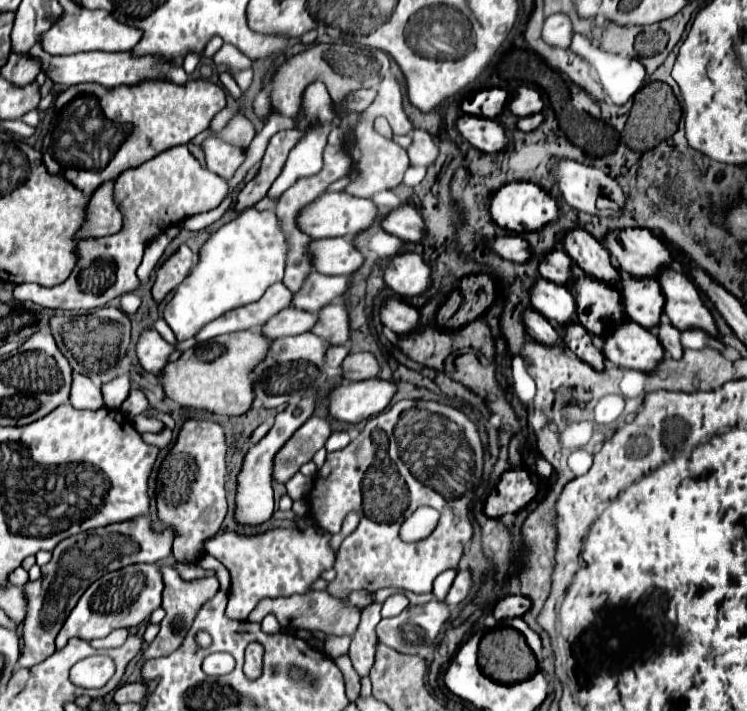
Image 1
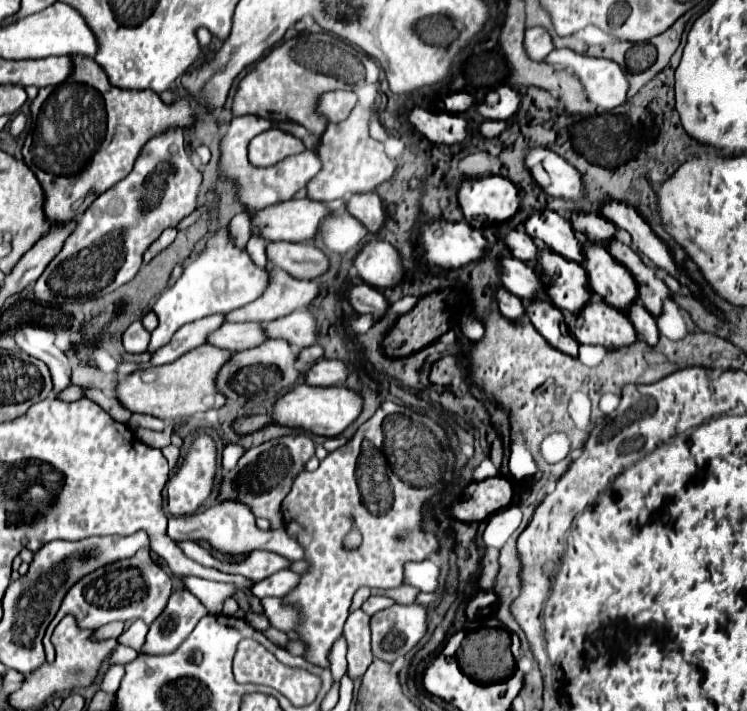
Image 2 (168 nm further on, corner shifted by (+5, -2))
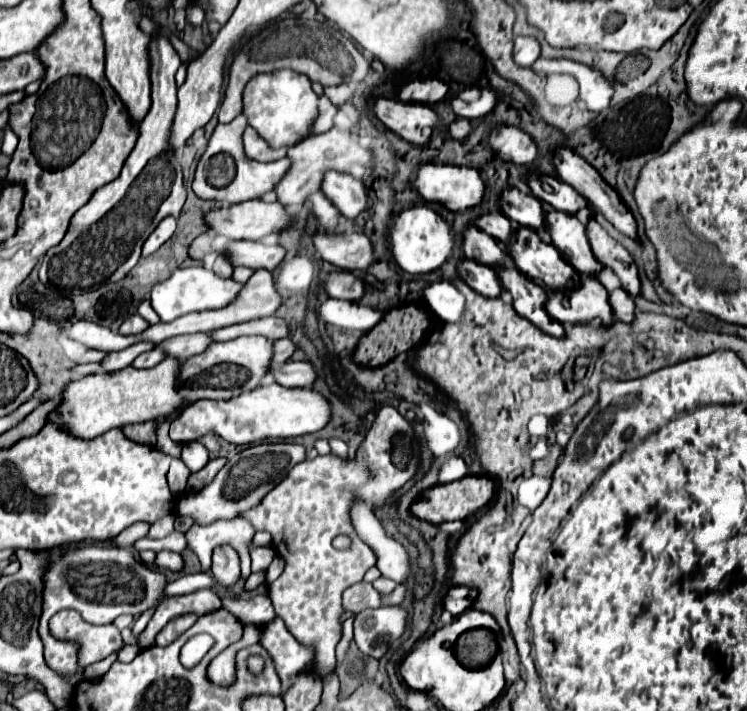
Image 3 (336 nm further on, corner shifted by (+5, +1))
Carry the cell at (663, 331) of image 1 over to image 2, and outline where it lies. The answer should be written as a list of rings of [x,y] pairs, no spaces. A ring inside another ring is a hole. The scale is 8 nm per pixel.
[[[633,304],[629,308],[627,316],[633,322],[639,338],[645,340],[649,346],[657,346],[657,342],[659,342],[659,328],[657,328],[657,320],[649,314],[649,310],[645,310],[645,306],[641,306],[641,304]]]

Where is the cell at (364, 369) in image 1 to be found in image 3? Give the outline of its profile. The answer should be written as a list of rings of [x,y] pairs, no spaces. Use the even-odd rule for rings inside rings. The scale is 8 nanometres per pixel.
[[[289,361],[281,367],[269,367],[273,381],[283,387],[311,387],[315,381],[315,369],[307,361]]]

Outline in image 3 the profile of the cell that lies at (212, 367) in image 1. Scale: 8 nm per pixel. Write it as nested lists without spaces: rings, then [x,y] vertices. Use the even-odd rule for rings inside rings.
[[[163,359],[153,369],[125,367],[115,373],[93,373],[77,381],[69,381],[61,391],[61,403],[55,407],[59,429],[67,429],[69,435],[79,439],[95,439],[109,429],[121,429],[127,423],[145,423],[149,419],[171,415],[183,399],[177,393],[177,359]]]

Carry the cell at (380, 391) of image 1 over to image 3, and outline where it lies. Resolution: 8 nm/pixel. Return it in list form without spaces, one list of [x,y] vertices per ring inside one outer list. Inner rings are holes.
[[[277,383],[255,387],[249,393],[241,393],[237,399],[227,401],[197,401],[189,405],[179,419],[171,421],[169,435],[177,443],[191,443],[209,433],[235,443],[249,445],[265,439],[291,439],[323,429],[331,419],[329,403],[313,389],[289,389]]]

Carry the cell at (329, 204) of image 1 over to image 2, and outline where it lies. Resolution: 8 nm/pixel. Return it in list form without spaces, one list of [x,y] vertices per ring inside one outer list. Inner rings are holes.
[[[311,198],[289,200],[269,206],[251,218],[253,228],[261,226],[261,236],[269,242],[309,242],[319,232],[321,222],[331,214],[325,202],[313,202]]]

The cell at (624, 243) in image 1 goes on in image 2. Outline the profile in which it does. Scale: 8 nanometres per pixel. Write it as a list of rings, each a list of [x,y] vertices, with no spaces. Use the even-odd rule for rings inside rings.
[[[573,214],[571,216],[571,224],[589,242],[603,244],[603,246],[609,240],[613,240],[615,238],[615,232],[617,232],[617,228],[613,226],[613,222],[609,222],[601,214]]]

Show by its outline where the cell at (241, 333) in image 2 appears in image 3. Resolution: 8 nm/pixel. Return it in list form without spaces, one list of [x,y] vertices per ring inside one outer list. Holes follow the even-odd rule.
[[[193,333],[193,335],[179,335],[173,339],[165,339],[161,341],[161,351],[167,353],[167,357],[175,357],[175,359],[189,359],[201,351],[205,351],[207,345],[211,345],[213,341],[209,339],[207,333]]]

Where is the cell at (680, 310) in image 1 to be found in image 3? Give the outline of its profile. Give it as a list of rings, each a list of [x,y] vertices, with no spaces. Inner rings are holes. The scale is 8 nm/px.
[[[595,219],[587,221],[587,235],[589,235],[589,243],[593,247],[593,255],[597,255],[599,263],[603,267],[611,267],[615,271],[615,275],[621,281],[621,287],[631,293],[631,295],[639,295],[639,275],[637,275],[637,267],[629,255],[629,251],[615,241]]]

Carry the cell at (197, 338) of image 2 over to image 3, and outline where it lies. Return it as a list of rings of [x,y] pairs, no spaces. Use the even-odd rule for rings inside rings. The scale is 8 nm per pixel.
[[[153,349],[153,351],[147,351],[147,353],[141,353],[133,363],[131,363],[131,367],[135,367],[135,369],[151,369],[151,367],[155,367],[159,361],[163,361],[165,359],[165,353],[161,351],[161,349]]]

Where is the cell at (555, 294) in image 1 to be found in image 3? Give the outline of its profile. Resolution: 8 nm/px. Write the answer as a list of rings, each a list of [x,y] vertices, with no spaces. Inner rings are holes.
[[[473,225],[463,229],[461,249],[467,259],[473,259],[487,267],[503,265],[505,257],[507,257],[505,251],[501,249],[501,245],[497,245],[497,241],[491,235],[485,235],[481,229],[477,229]]]

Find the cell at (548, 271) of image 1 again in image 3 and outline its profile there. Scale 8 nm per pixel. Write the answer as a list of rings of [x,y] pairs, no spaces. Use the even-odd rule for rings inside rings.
[[[487,213],[475,219],[475,227],[479,227],[481,231],[485,231],[487,235],[495,237],[501,243],[509,243],[513,229],[509,225],[509,219],[503,213]]]

